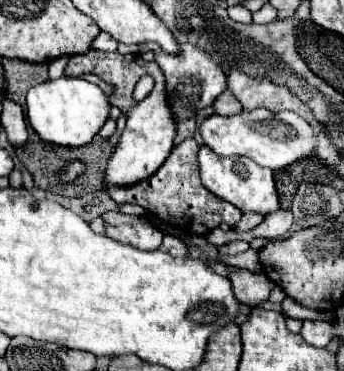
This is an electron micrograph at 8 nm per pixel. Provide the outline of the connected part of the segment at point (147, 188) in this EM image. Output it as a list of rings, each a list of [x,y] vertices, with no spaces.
[[[194,138],[182,140],[178,146],[172,148],[166,162],[150,178],[136,182],[132,186],[108,184],[110,198],[116,200],[116,204],[124,204],[124,202],[138,204],[146,208],[154,218],[158,216],[160,222],[176,226],[178,230],[192,236],[206,236],[210,230],[218,228],[220,222],[234,226],[240,220],[242,212],[232,204],[228,204],[226,200],[220,200],[218,196],[214,196],[202,186],[198,176],[198,150],[200,146]]]

